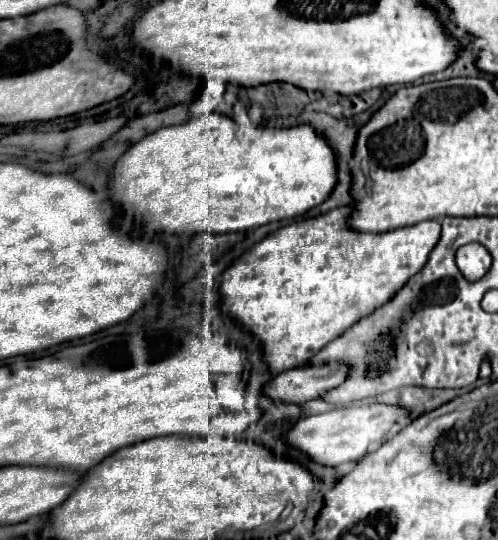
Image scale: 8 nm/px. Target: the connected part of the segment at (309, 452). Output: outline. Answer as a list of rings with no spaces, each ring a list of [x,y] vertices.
[[[354,404],[354,406],[340,406],[324,414],[300,418],[286,434],[284,442],[306,456],[310,460],[322,464],[322,466],[338,466],[342,462],[354,462],[362,458],[368,448],[382,442],[382,434],[390,430],[390,426],[398,418],[410,418],[408,412],[402,412],[402,408],[386,406],[386,404]]]

